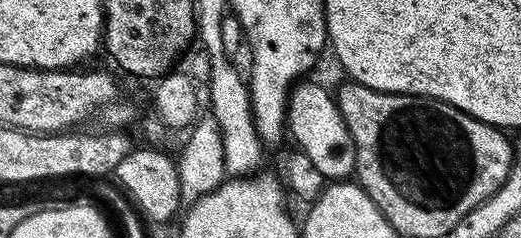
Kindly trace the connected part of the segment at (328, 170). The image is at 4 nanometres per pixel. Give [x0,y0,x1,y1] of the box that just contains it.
[289,79,355,182]

